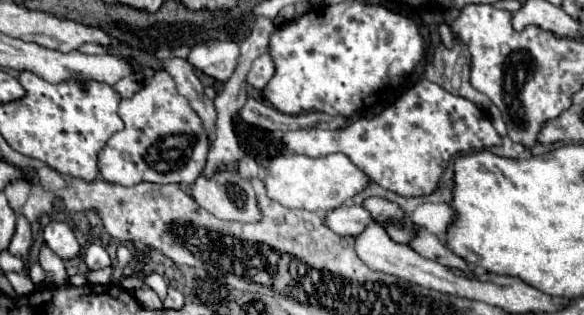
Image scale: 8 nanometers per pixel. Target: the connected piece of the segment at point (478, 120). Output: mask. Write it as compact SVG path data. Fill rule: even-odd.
M418 81L400 99L372 119L358 119L342 129L304 129L282 135L286 153L324 157L344 153L372 181L404 197L428 195L438 187L442 171L458 153L482 151L500 145L502 137L494 131L488 113L472 101L452 95L430 81Z

